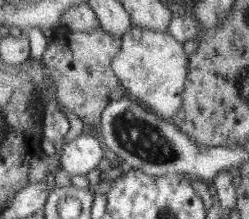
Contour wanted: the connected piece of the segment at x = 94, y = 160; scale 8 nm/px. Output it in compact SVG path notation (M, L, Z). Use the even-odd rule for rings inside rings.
M85 131L74 140L65 143L59 163L70 175L87 175L104 157L102 143L92 133Z

